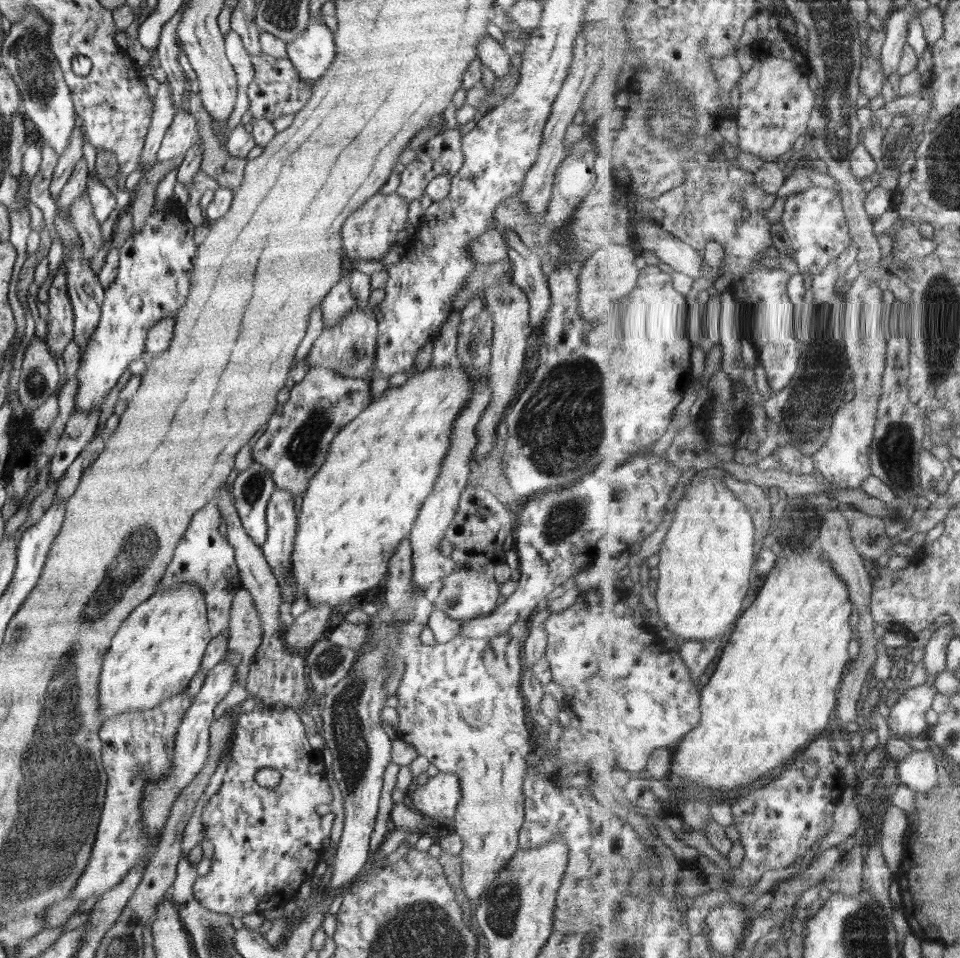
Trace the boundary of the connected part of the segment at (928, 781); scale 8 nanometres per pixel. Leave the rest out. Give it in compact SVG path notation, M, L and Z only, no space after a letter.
M929 748L914 751L900 765L900 782L910 785L916 791L934 792L942 782L938 759Z

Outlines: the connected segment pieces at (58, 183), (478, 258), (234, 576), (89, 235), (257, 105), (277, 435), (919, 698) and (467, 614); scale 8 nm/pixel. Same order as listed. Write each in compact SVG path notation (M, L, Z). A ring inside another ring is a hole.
M76 128L72 130L72 136L70 136L70 144L66 148L66 152L59 156L56 168L53 172L52 182L50 185L51 197L60 197L60 192L64 188L64 184L68 182L68 178L72 174L74 167L78 164L78 161L82 159L82 144L84 140L84 132L82 128Z
M490 227L476 239L470 240L466 252L476 264L494 264L507 258L508 244L498 228Z
M215 500L210 501L192 515L188 529L175 548L172 560L155 589L155 594L160 594L160 592L170 591L186 584L198 586L200 591L203 590L208 626L214 637L219 636L222 630L228 628L234 595L243 589L235 561L234 547L218 531L221 521L222 514Z
M88 189L71 205L72 225L79 234L82 253L84 253L88 264L92 263L92 258L104 244L100 224L94 216L93 208L94 205L88 197Z
M262 52L260 56L251 56L254 76L248 84L248 101L250 102L249 111L252 118L266 118L274 121L280 116L298 113L312 96L313 88L302 80L300 74L296 74L296 68L288 56L272 56Z
M312 368L307 372L305 379L290 390L290 398L280 406L269 418L264 434L252 448L253 459L260 461L268 471L272 471L272 479L276 489L282 487L290 491L295 497L306 493L310 478L322 467L330 444L338 431L356 418L372 402L371 388L367 379L347 378L324 368Z
M934 683L904 688L904 693L892 708L892 716L888 718L890 735L903 739L918 738L926 728L930 728L928 712L932 710L939 694L940 690Z
M474 567L474 569L460 568L459 572L452 572L452 575L446 575L441 580L442 587L434 600L433 610L442 610L452 620L461 620L461 622L478 618L480 615L489 615L494 611L498 604L501 584L497 582L496 576L486 573L483 567Z

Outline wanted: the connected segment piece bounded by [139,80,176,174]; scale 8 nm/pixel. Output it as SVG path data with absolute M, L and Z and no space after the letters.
M166 80L164 83L160 83L153 102L150 128L146 133L144 149L142 149L142 157L140 157L139 166L144 170L144 174L156 164L156 154L161 146L162 139L176 116L173 101L170 82Z

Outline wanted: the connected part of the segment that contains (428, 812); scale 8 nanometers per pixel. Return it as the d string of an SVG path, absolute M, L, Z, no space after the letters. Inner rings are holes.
M440 771L424 786L418 785L412 800L414 809L427 819L449 825L461 800L458 776Z

